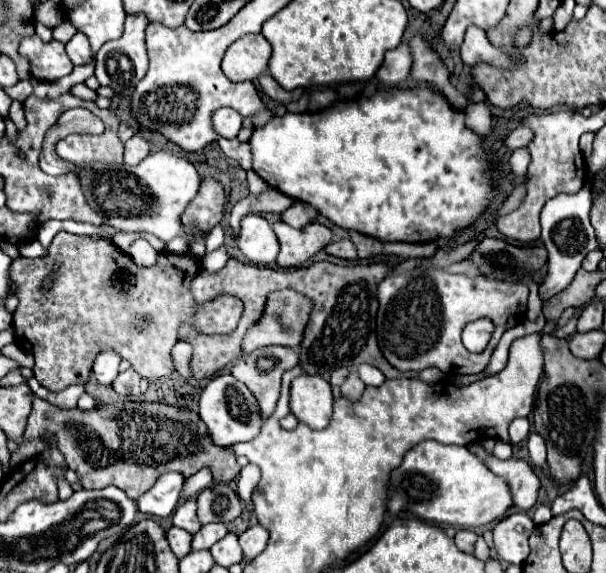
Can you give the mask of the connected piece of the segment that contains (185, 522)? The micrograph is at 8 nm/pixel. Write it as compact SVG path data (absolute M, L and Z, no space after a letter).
M195 499L183 501L183 503L173 511L173 525L189 531L191 535L201 529L201 523L197 521L197 513L195 513Z

